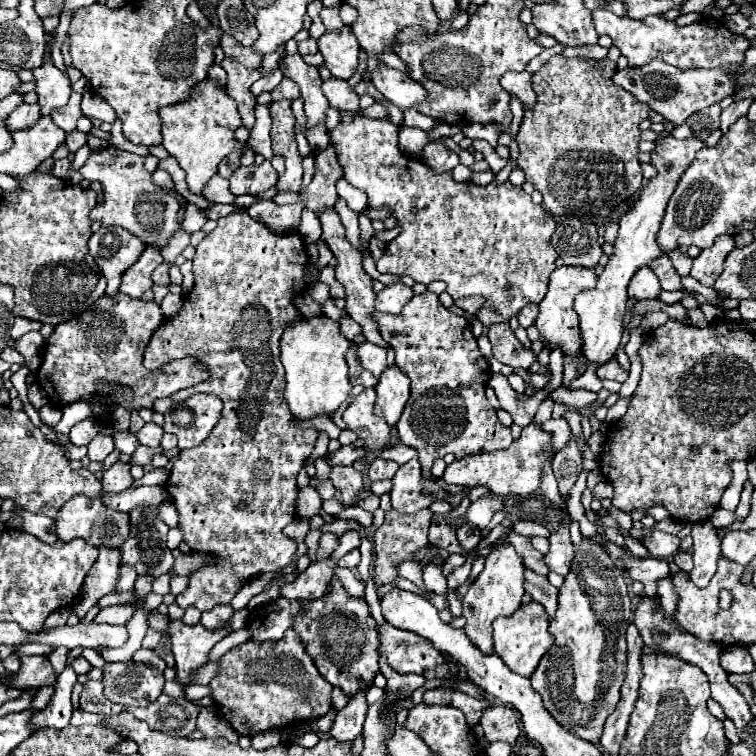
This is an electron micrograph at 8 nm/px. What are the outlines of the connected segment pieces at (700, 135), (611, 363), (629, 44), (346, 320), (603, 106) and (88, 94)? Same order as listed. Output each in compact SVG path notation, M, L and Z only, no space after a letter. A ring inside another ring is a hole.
M708 106L700 112L694 112L682 126L678 126L672 136L674 138L698 138L698 140L706 140L712 132L716 132L720 128L720 106Z
M612 358L612 360L608 360L606 364L602 364L602 368L598 368L598 372L596 372L602 380L604 378L610 378L610 380L618 380L618 382L624 382L626 378L628 378L628 372L624 372L622 368L620 368L620 364Z
M594 10L592 20L598 34L608 34L612 38L612 46L616 46L626 58L630 66L646 64L652 58L662 58L676 68L728 68L732 64L744 62L744 52L748 50L750 42L730 32L722 20L704 18L690 26L676 26L660 16L646 16L644 20L634 18L620 18L610 10Z
M349 316L342 318L339 323L341 333L349 340L353 340L355 336L362 332L360 325Z
M552 56L532 76L532 86L536 92L536 108L524 112L520 132L516 136L520 158L518 168L524 170L526 182L530 182L544 196L544 208L554 216L572 216L582 220L592 220L596 226L606 226L612 220L620 220L626 214L630 204L636 202L636 196L642 190L642 172L638 160L638 142L640 142L640 122L648 118L648 106L638 102L636 96L624 88L612 84L612 72L616 64L608 58L598 62L588 62L580 58L562 58Z
M86 90L82 94L82 112L88 118L98 118L108 124L112 124L116 120L116 112L106 104L106 100L102 96L94 94L92 90Z

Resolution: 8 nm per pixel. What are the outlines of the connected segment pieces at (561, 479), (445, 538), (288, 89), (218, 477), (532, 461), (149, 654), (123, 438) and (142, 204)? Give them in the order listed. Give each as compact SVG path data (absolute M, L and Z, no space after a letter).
M572 436L568 440L566 448L556 452L556 456L552 458L552 470L554 470L554 476L558 480L560 492L564 492L564 498L568 498L568 490L576 482L582 468L584 468L582 452L580 452L580 446L578 446L576 438Z
M438 522L438 524L430 526L430 542L448 550L449 553L462 554L464 557L470 555L470 551L465 551L458 545L452 526L446 522Z
M284 78L284 80L282 80L270 94L272 94L272 102L276 102L276 100L284 100L284 98L294 100L294 98L300 96L300 88L298 88L296 82Z
M234 212L234 214L228 214L224 218L218 220L218 226L214 228L214 232L206 234L206 238L196 246L196 256L194 256L194 276L196 276L196 284L194 284L194 290L190 294L186 294L184 298L184 304L182 304L182 310L168 318L156 332L154 336L150 338L148 346L146 346L146 352L144 352L144 366L154 370L154 368L162 368L166 362L170 360L176 360L180 356L198 356L202 358L208 366L210 366L210 380L206 380L204 384L198 384L194 388L187 388L180 390L178 394L172 394L170 398L164 398L164 400L156 400L152 410L154 412L168 412L172 406L178 406L185 402L187 397L190 397L196 392L208 392L208 394L216 394L222 402L224 402L224 412L222 412L222 418L220 422L214 426L214 430L210 432L210 436L196 448L188 448L188 450L180 450L178 458L174 460L172 464L172 470L170 470L170 478L166 482L166 490L178 510L178 516L180 516L180 524L178 528L182 530L182 536L184 536L184 542L194 550L194 552L212 552L218 556L218 562L214 566L204 566L200 568L196 574L190 576L190 586L186 592L182 592L178 598L176 598L176 604L186 608L186 606L196 606L198 610L208 610L208 608L214 608L216 604L228 604L234 594L244 586L244 582L256 574L262 574L262 572L278 572L278 570L284 570L286 566L290 566L294 562L294 554L298 550L298 542L290 536L286 536L282 530L296 518L296 494L298 494L298 486L296 486L296 476L304 464L304 460L310 456L310 452L314 450L314 444L316 444L316 438L318 438L318 432L316 430L300 430L294 426L294 416L290 414L288 410L288 404L284 400L284 368L282 368L282 362L280 362L280 338L284 334L284 330L298 322L302 318L300 310L292 304L292 300L296 298L296 294L302 294L306 290L306 264L308 264L308 254L306 254L306 246L304 246L304 240L300 234L296 232L290 232L290 234L274 234L272 230L268 230L266 224L254 220L248 216L248 212Z
M528 424L522 430L522 436L510 444L508 450L498 452L482 452L476 456L466 456L462 460L454 460L446 472L444 480L448 484L460 484L460 486L486 486L492 494L518 494L522 498L530 498L542 480L542 468L544 464L554 456L552 446L552 434L544 432L536 424Z
M140 648L134 653L132 660L134 662L139 662L139 663L150 662L154 665L154 667L158 668L158 670L160 670L160 672L162 673L166 669L165 661L162 660L154 650Z
M115 431L113 438L115 448L120 450L122 454L132 455L139 445L136 436L129 431Z
M102 148L94 150L86 164L78 170L86 180L98 180L104 188L104 202L96 204L90 212L92 222L98 220L102 226L120 226L128 232L132 232L136 238L140 238L146 244L156 246L162 250L172 234L180 228L178 224L178 212L180 204L172 196L164 194L152 180L150 172L144 168L144 158L122 152L118 148Z

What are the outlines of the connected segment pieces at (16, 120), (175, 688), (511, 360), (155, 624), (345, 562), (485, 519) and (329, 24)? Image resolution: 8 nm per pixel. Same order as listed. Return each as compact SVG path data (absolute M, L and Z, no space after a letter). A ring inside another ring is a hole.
M20 104L6 120L6 128L10 132L32 128L40 118L40 106L38 104Z
M166 680L164 692L166 692L168 696L172 696L172 698L180 698L180 696L186 694L184 690L186 690L186 688L182 686L182 682L178 682L178 680Z
M492 324L488 328L488 338L492 342L492 356L502 362L508 364L512 368L520 366L520 368L530 368L534 362L532 350L526 350L518 338L514 336L512 328L508 324Z
M154 610L148 614L148 624L150 624L152 628L156 628L156 630L162 630L164 634L168 634L168 622L170 622L168 616L162 616L162 614L154 612Z
M358 548L350 550L346 556L342 556L342 558L338 560L338 566L342 566L342 568L350 568L350 570L356 570L358 564L360 564L360 550L358 550Z
M484 494L480 500L476 500L476 502L472 502L470 506L468 506L468 510L466 510L466 520L470 522L470 524L474 524L474 526L478 526L478 528L486 528L488 524L490 524L490 520L492 520L492 516L498 512L498 510L502 510L504 506L502 506L502 500L500 498L494 498L492 494Z
M334 6L334 8L322 8L320 18L322 18L322 24L326 26L326 32L336 32L336 30L344 28L344 24L342 24L342 20L338 16L338 6Z

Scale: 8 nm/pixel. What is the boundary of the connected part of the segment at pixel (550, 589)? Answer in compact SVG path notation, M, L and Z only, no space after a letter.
M524 570L524 590L540 604L544 604L546 612L550 614L550 618L556 612L558 606L558 588L554 588L546 576L540 576L532 570Z

